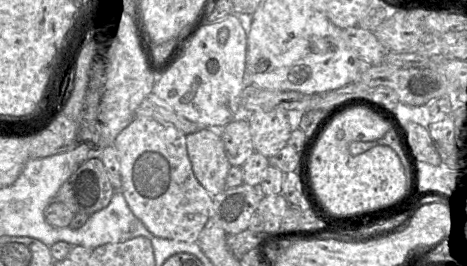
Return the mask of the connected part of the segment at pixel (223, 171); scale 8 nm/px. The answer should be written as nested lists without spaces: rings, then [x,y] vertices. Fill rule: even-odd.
[[[201,129],[186,135],[187,152],[193,172],[212,196],[226,189],[226,178],[231,167],[220,130]]]

